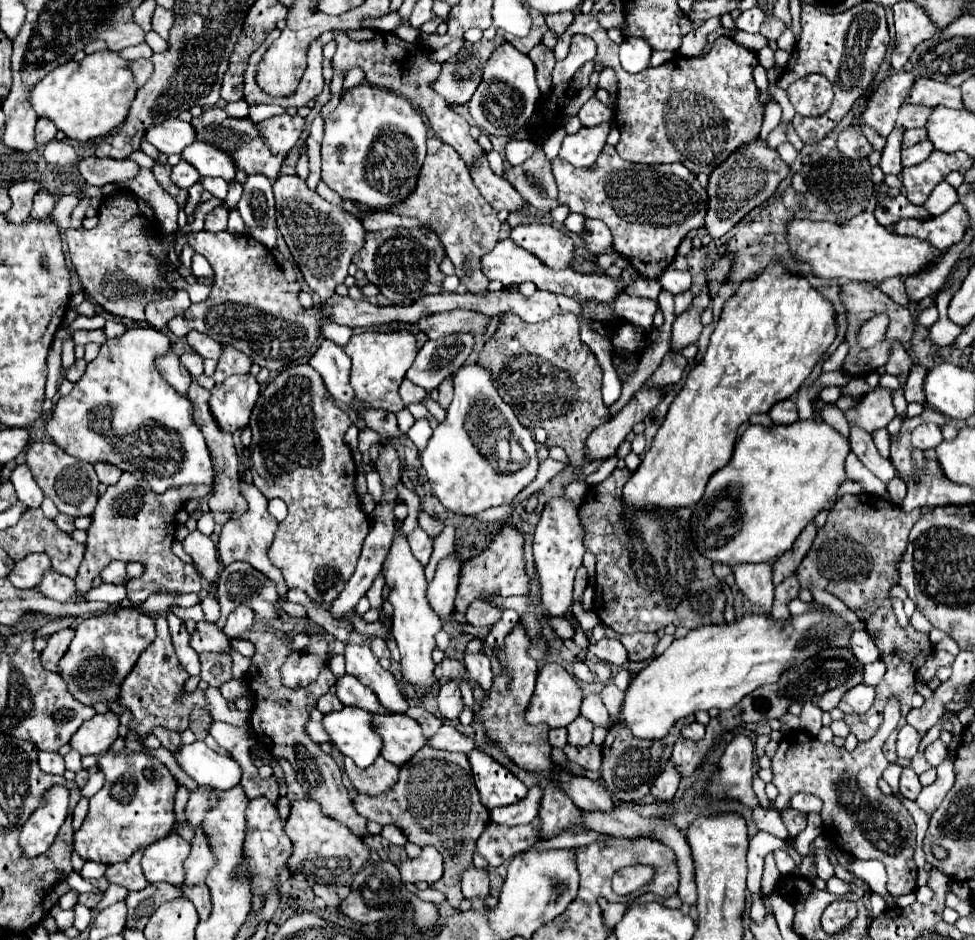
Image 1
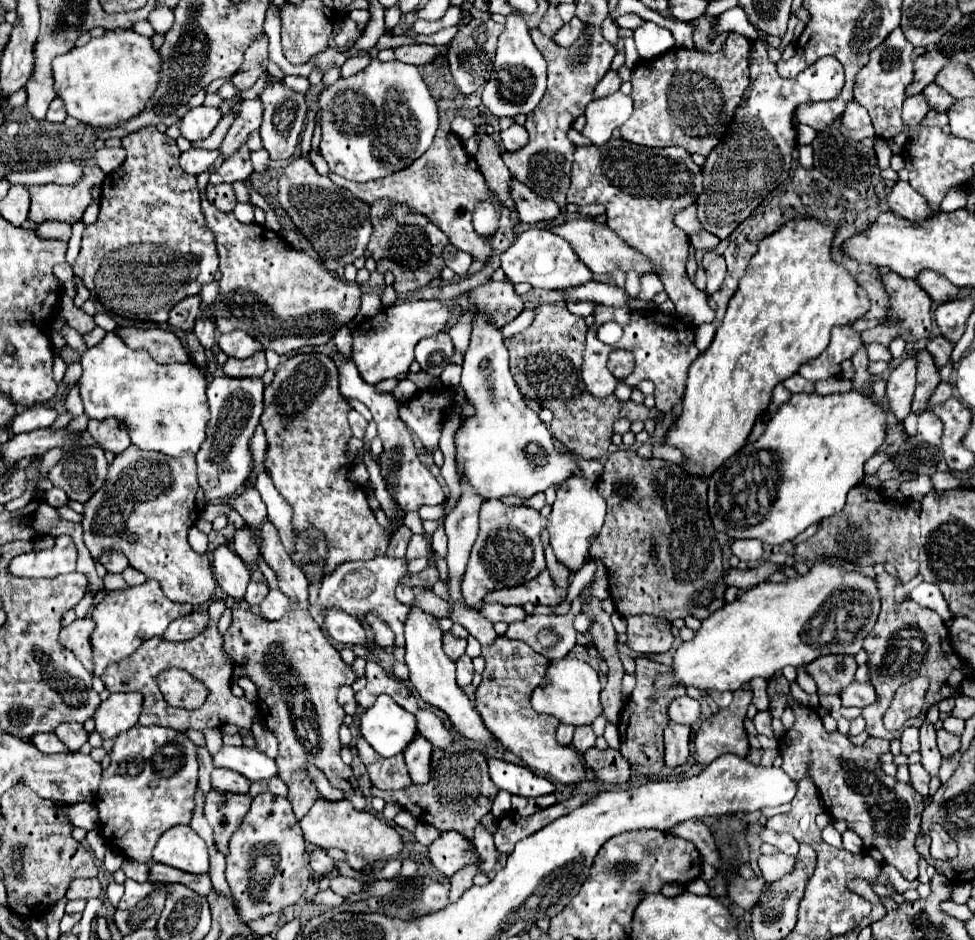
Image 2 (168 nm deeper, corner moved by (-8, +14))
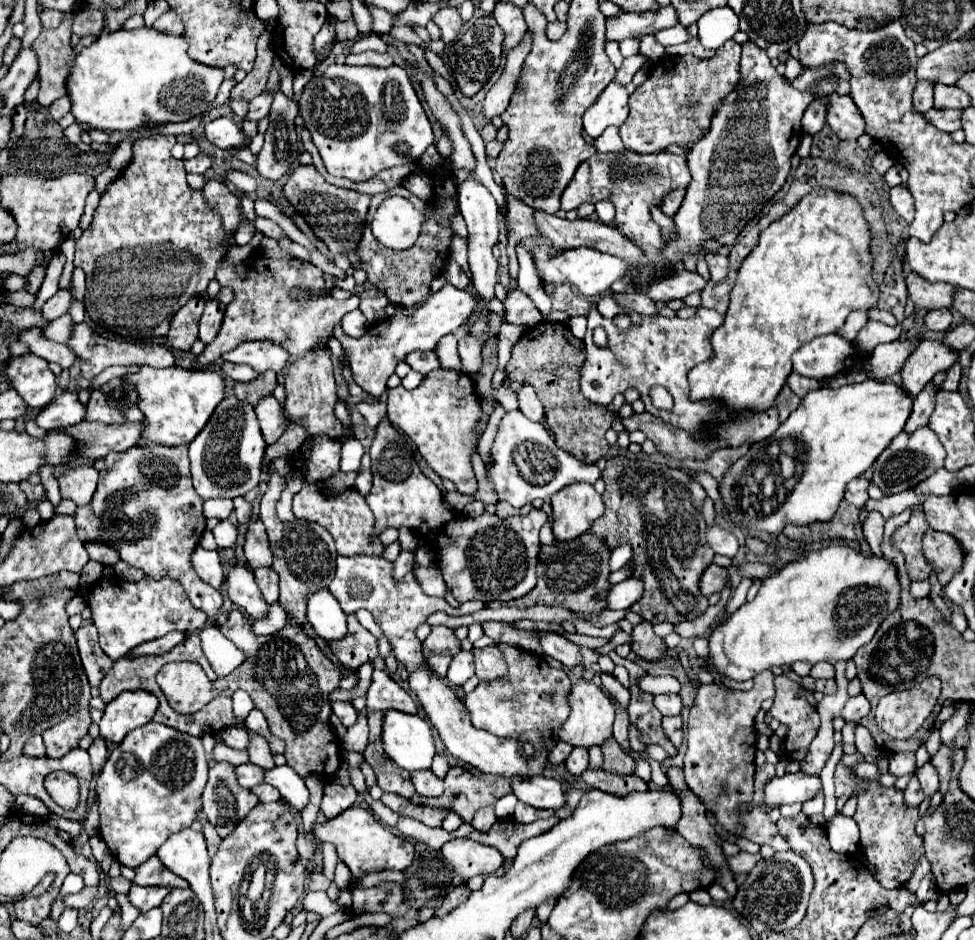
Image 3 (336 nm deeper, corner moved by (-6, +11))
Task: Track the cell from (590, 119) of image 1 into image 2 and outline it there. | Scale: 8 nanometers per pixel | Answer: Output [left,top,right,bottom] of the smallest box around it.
[594,70,622,98]

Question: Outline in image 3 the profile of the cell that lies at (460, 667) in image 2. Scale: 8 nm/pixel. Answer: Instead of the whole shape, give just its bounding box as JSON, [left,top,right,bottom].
[446,651,474,685]

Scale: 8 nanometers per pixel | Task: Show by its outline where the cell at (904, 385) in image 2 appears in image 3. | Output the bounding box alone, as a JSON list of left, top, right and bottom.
[900,339,958,397]

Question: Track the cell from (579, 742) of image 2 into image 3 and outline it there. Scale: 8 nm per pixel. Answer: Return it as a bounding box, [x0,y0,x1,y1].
[566,747,588,775]

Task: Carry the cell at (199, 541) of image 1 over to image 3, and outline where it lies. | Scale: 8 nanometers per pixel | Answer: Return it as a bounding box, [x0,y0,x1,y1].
[226,565,268,619]

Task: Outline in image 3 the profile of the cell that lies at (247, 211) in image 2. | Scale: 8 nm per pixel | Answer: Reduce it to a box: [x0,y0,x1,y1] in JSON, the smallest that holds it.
[236,223,254,245]

